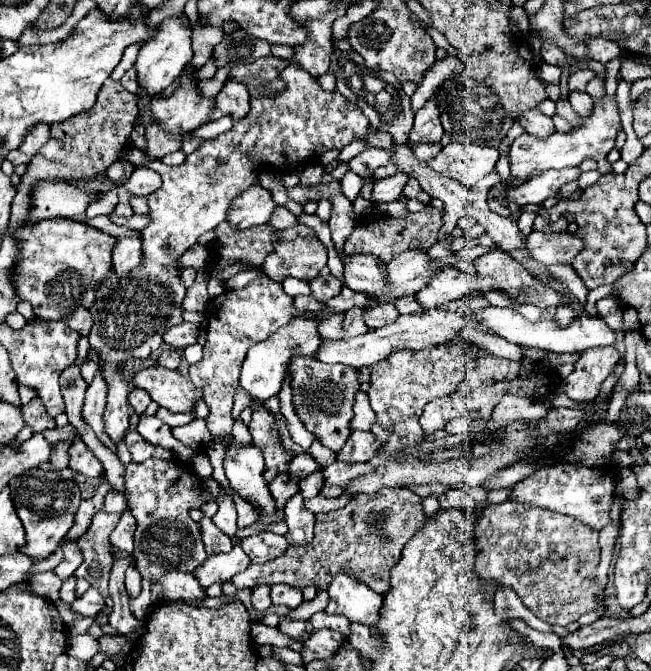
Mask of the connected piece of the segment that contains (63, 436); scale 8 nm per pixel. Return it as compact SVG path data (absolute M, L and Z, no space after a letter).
M67 425L67 427L55 427L51 431L45 431L45 439L51 443L59 443L59 441L77 441L81 439L81 435L75 431L73 425Z

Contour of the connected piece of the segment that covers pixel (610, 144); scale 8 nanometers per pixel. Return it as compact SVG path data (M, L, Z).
M605 95L601 103L599 103L597 99L593 99L593 111L591 111L591 115L579 117L579 121L581 121L581 125L571 127L569 133L559 133L559 131L555 131L555 133L551 133L547 139L533 137L533 135L529 135L529 133L519 135L519 137L513 141L511 151L509 151L509 157L511 157L511 175L513 175L515 179L531 179L531 177L535 177L535 175L539 175L539 173L543 173L543 171L549 171L549 169L575 167L575 165L579 165L583 159L595 159L600 174L602 174L602 172L600 171L598 162L604 162L607 169L604 173L611 173L613 171L612 164L608 161L607 155L609 151L615 147L615 137L617 137L617 133L621 131L621 115L619 115L619 103L617 103L617 99L611 99L609 95Z

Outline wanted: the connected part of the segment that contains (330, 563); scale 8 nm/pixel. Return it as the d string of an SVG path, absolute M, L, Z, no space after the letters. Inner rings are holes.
M381 489L371 495L355 495L343 509L319 513L315 523L315 537L307 545L291 547L282 555L267 563L253 563L255 571L237 573L231 583L237 589L255 585L288 584L292 587L317 585L325 589L339 571L355 575L377 593L385 595L389 589L389 571L399 561L405 543L425 525L425 513L421 497L411 489Z

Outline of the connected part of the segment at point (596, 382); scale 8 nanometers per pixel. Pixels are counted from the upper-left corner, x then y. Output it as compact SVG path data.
M589 349L581 353L575 371L563 379L563 391L573 401L593 401L619 359L617 349Z

